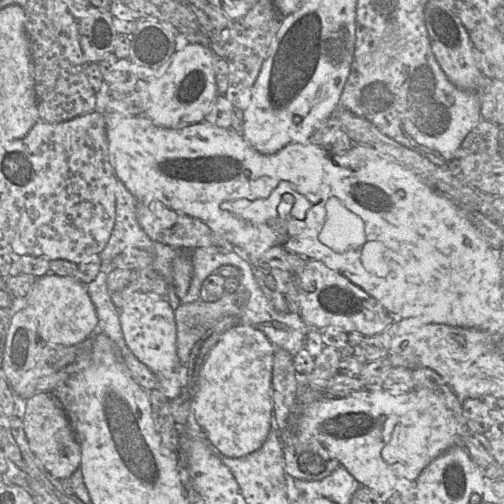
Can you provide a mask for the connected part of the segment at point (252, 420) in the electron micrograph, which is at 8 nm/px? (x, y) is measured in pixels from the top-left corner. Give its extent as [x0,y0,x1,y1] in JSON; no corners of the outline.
[192,324,276,458]

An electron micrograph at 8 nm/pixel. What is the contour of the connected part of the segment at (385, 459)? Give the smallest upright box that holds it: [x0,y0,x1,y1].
[296,388,458,495]

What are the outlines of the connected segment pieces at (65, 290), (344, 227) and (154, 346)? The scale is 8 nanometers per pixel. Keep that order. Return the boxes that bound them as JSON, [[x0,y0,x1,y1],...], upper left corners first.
[[25,272,98,346],[318,198,365,253],[119,291,181,400]]

